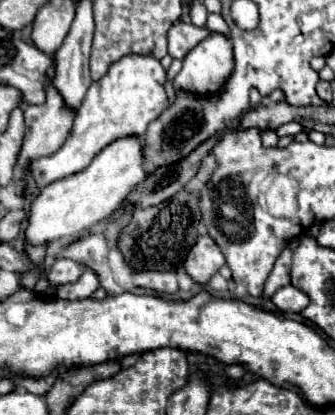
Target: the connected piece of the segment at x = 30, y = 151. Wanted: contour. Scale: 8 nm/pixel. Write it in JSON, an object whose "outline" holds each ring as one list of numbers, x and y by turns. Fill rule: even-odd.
{"outline":[[51,66,47,70,47,80,45,80,45,104,41,106,23,106,25,110,25,124,27,124,27,136,23,142,23,152,19,154,19,168,25,168,31,160,39,158,39,156,51,156,55,154,61,144,67,140,73,120,75,120,75,110,69,108,61,96,61,92,53,86,53,78,55,78,55,66]]}

